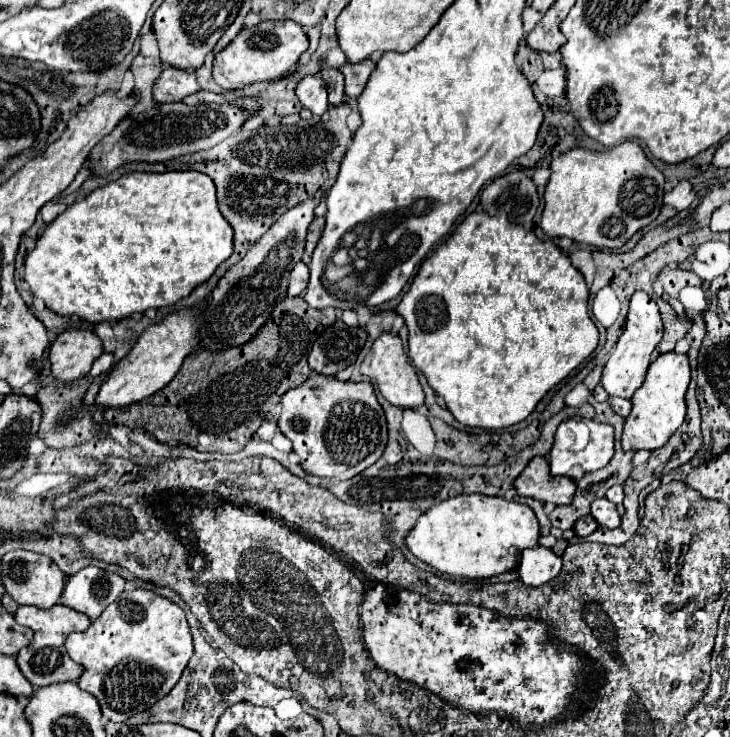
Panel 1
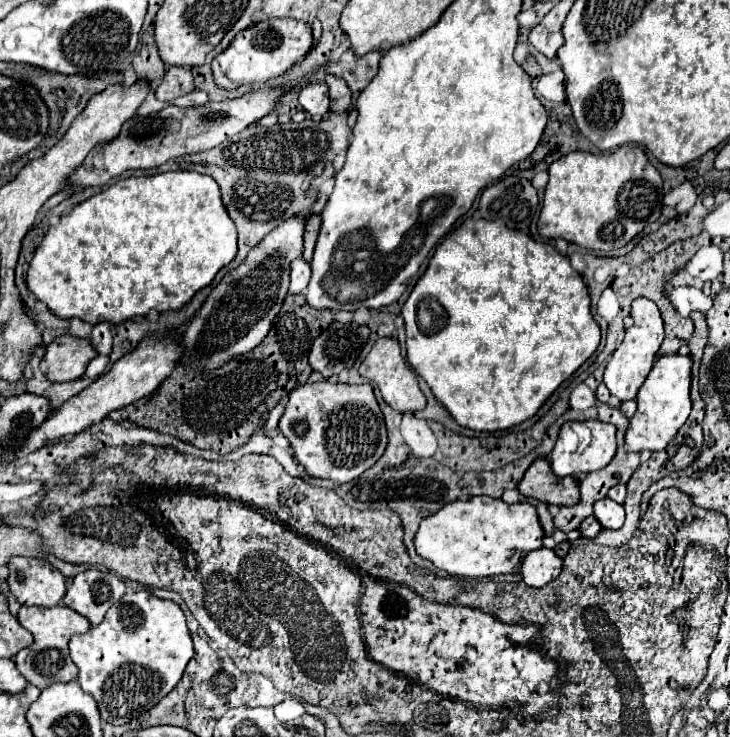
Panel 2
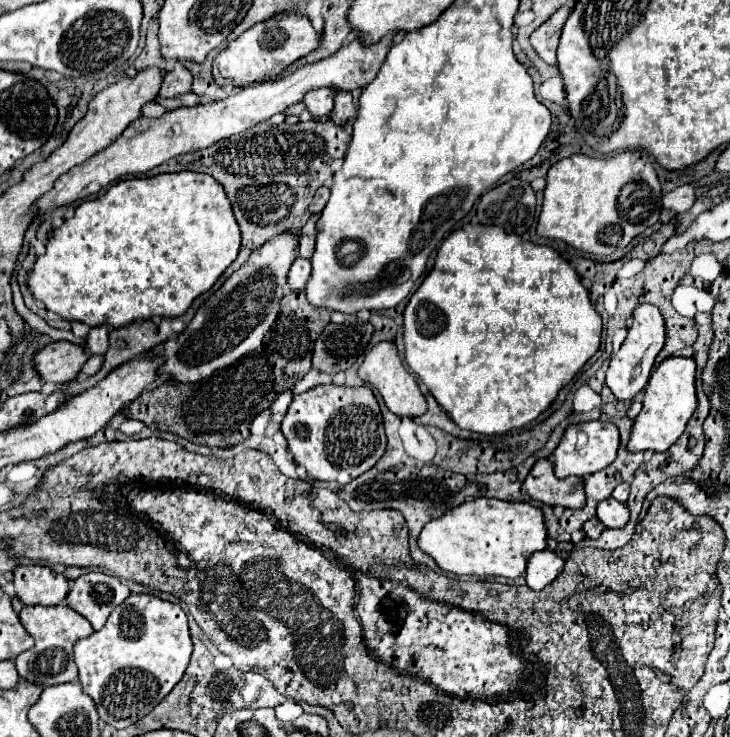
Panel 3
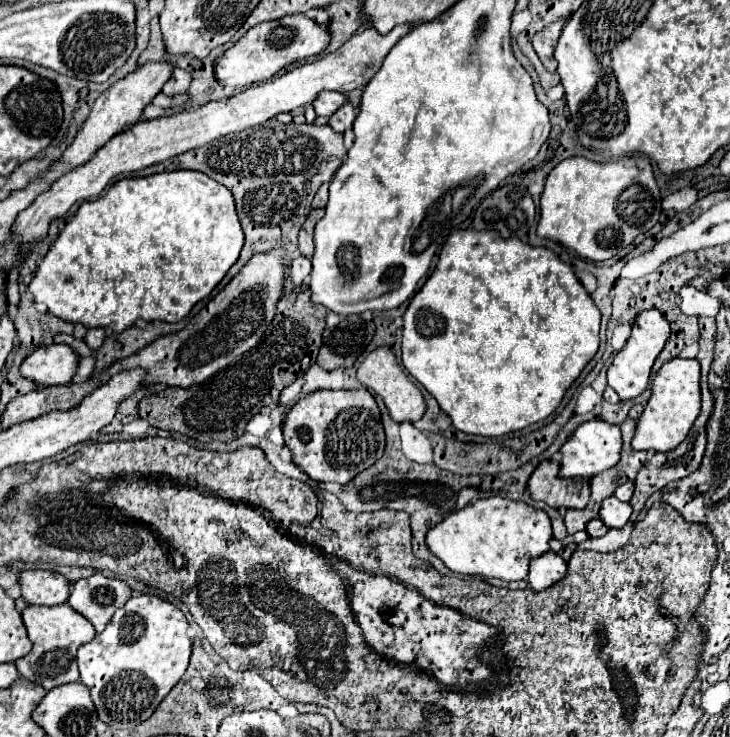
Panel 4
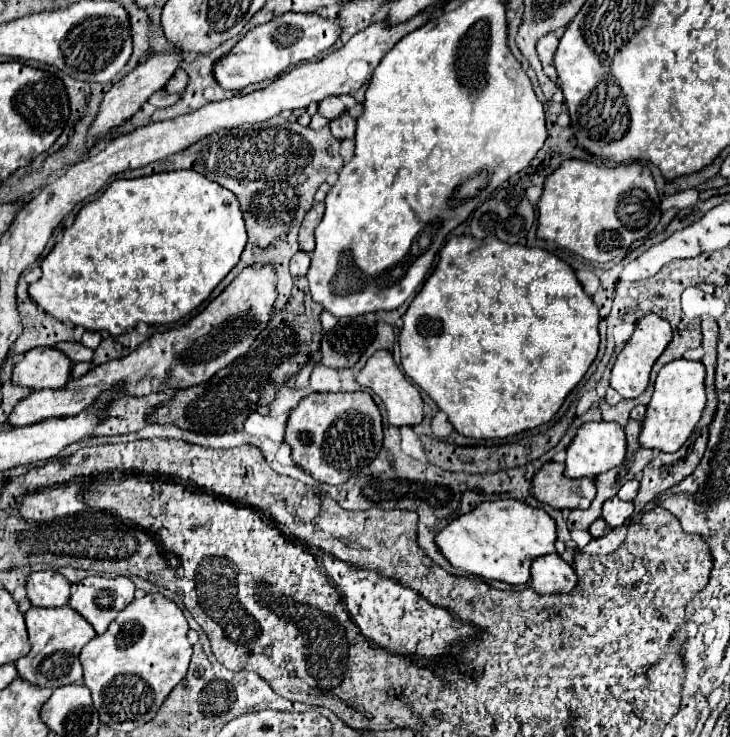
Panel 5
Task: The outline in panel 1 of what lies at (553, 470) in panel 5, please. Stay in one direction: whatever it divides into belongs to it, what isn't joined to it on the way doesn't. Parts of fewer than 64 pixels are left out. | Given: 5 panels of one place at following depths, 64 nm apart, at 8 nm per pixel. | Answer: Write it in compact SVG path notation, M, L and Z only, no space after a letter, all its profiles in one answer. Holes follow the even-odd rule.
M534 456L522 474L514 480L518 496L534 498L552 504L570 504L576 492L576 484L568 476L552 476L548 460Z

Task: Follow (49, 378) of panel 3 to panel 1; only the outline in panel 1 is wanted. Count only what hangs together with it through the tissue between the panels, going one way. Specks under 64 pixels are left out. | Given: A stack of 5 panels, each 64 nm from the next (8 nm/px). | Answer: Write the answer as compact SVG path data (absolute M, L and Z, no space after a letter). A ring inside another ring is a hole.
M70 328L58 334L50 344L52 376L58 382L74 382L84 378L94 360L102 354L102 340L90 330Z

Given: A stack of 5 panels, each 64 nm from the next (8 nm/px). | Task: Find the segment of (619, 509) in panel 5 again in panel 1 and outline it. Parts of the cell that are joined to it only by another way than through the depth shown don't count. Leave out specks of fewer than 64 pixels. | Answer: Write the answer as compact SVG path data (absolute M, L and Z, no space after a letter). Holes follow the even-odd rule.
M600 498L600 500L592 502L592 516L602 528L612 530L612 528L620 526L620 514L618 514L616 506L612 502L608 502L606 498Z

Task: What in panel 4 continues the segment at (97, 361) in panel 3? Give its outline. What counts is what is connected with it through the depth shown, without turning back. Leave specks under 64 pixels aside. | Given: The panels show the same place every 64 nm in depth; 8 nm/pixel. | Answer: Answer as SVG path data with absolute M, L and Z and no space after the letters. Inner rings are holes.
M90 328L84 336L86 344L90 346L90 350L98 350L102 344L104 344L104 328ZM94 354L88 356L88 358L82 358L82 360L80 360L80 366L78 366L78 372L76 372L76 376L74 376L74 382L88 380L88 378L92 376L92 372L94 372L94 364L96 364Z

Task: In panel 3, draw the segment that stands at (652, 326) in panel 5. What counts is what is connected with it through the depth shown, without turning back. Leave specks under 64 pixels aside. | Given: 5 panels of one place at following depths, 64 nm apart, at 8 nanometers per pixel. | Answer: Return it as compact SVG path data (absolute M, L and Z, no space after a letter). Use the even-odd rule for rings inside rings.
M640 304L634 310L634 324L628 328L628 336L620 350L610 358L610 366L606 370L606 386L612 390L616 400L632 400L638 392L644 390L648 384L650 372L654 368L654 360L664 346L666 340L666 326L662 314L652 304Z

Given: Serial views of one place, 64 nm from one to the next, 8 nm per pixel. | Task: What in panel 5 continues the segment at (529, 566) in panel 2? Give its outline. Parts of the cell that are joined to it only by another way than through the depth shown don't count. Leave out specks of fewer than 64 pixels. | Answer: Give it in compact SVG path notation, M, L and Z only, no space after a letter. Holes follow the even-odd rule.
M556 552L550 556L540 556L532 564L530 586L538 594L570 592L576 586L576 574Z

